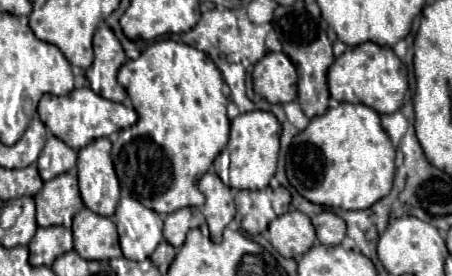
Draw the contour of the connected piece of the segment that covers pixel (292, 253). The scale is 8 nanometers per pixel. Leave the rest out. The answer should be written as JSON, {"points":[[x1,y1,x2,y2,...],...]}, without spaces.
{"points":[[298,210,278,216,268,226,270,244,284,258,298,258,316,242,316,232,310,218]]}

